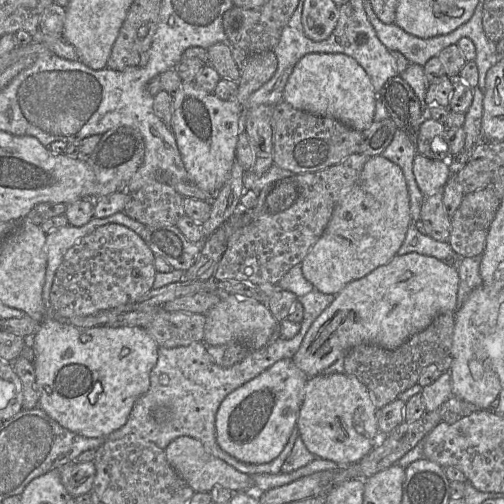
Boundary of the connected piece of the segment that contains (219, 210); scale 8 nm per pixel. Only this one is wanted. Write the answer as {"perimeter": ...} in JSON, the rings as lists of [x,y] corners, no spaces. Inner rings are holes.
{"perimeter":[[[235,160],[228,180],[212,200],[210,216],[203,223],[203,239],[209,238],[235,213],[242,195],[247,191],[243,185],[243,174],[242,166]]]}

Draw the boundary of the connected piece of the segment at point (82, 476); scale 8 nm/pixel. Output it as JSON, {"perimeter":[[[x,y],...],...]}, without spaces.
{"perimeter":[[[71,462],[59,468],[61,482],[65,490],[73,497],[93,491],[96,467],[91,462]]]}

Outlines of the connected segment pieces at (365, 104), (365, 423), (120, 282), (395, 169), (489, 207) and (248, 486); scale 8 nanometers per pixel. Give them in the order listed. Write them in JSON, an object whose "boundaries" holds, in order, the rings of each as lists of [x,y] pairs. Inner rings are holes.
{"boundaries":[[[[343,53],[306,54],[295,65],[283,93],[283,100],[294,108],[332,117],[360,132],[374,122],[376,99],[366,71],[354,58]]],[[[346,373],[319,374],[305,384],[296,428],[316,457],[349,465],[365,457],[379,440],[376,412],[370,392],[356,377]]],[[[121,224],[103,225],[66,252],[52,284],[51,312],[70,319],[135,302],[153,289],[156,273],[155,254],[140,235]]],[[[382,155],[370,157],[352,188],[337,202],[322,235],[302,260],[304,277],[314,289],[336,295],[349,282],[364,277],[397,255],[411,221],[402,169]]],[[[490,186],[464,195],[451,217],[448,241],[457,257],[482,255],[489,227],[500,202]]],[[[180,436],[174,439],[164,451],[170,466],[195,492],[210,492],[215,485],[221,485],[233,492],[256,492],[251,475],[242,473],[225,461],[213,456],[196,438]]]]}

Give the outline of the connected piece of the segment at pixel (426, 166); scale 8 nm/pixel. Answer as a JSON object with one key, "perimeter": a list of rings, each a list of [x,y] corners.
{"perimeter":[[[416,154],[413,162],[413,173],[418,187],[425,197],[444,191],[444,187],[451,176],[449,162]]]}

